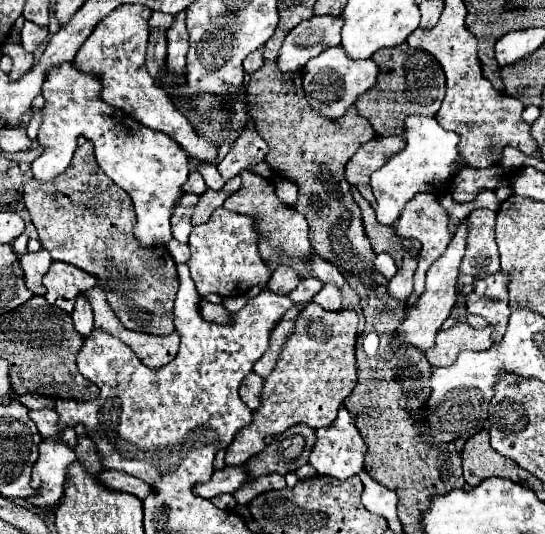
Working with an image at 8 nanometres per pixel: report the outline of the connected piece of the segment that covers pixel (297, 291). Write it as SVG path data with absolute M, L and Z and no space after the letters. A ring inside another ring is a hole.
M308 276L308 278L302 278L300 284L298 284L288 296L292 298L294 304L304 304L304 302L310 302L310 300L320 292L322 286L324 286L324 284L322 284L318 278Z

